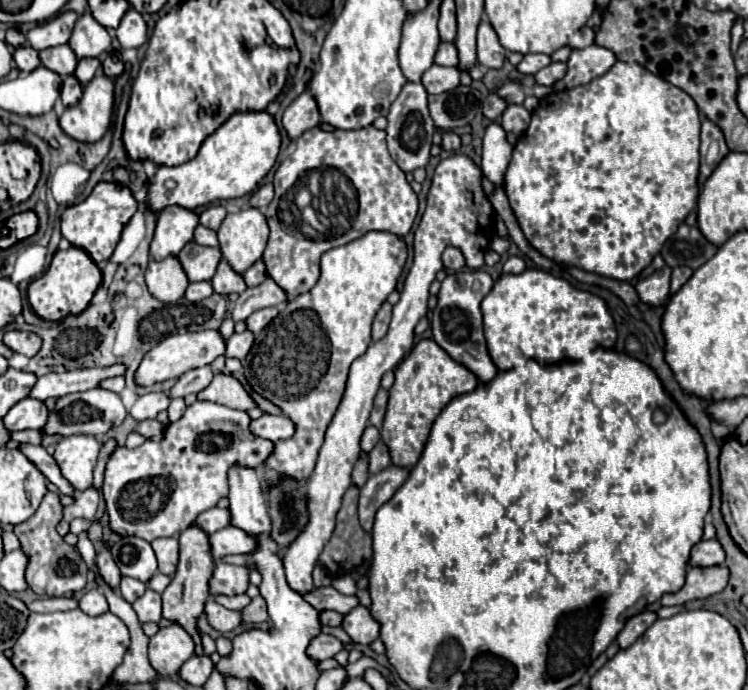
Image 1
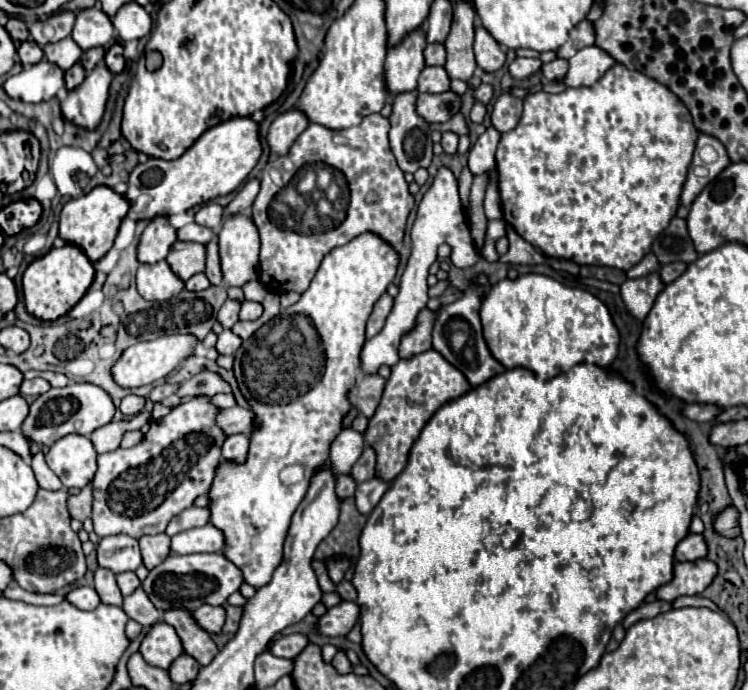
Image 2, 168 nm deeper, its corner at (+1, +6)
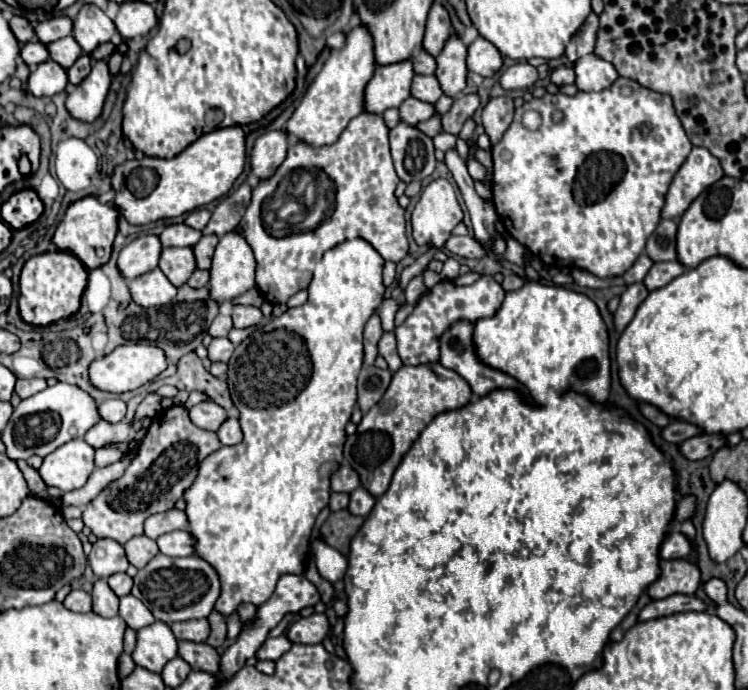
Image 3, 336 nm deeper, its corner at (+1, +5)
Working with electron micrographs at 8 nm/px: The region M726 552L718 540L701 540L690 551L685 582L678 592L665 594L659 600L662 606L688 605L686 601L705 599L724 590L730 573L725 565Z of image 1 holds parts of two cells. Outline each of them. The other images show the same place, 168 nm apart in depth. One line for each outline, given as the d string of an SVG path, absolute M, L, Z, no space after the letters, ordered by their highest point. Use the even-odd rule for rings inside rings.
M701 540L690 551L689 566L713 567L725 564L726 552L718 540Z
M714 565L713 567L691 567L688 566L685 582L678 592L665 594L659 600L662 606L688 605L686 601L692 599L705 599L724 590L729 581L730 573L728 566Z

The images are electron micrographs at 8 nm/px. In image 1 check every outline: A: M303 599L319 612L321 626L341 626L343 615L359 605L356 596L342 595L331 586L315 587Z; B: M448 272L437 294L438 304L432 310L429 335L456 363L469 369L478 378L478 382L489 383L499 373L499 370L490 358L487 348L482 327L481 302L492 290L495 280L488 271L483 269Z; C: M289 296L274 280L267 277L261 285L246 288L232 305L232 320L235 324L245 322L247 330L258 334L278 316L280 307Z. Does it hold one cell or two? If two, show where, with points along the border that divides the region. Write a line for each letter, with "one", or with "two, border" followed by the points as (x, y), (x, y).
A: two, border (318, 611), (332, 609), (337, 610), (342, 615)
B: one
C: two, border (279, 308), (275, 306), (258, 308), (245, 321)

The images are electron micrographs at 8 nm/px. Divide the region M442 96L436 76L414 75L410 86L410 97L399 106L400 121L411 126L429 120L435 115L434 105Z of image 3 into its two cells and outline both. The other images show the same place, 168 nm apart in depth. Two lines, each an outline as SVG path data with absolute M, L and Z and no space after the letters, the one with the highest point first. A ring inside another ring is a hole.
M414 75L410 86L410 97L417 101L434 104L442 96L441 86L436 76Z
M409 97L399 106L400 121L411 126L418 122L429 120L435 115L434 104L417 101L417 98Z

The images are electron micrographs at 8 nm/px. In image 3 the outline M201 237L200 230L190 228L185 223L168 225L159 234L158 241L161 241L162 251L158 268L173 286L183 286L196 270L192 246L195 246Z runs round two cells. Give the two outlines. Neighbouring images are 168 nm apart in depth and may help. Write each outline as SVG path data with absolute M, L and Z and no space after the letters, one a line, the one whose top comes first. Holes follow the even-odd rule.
M185 223L168 225L158 236L162 249L169 247L192 247L202 237L200 230L186 226Z
M192 247L162 249L158 268L173 286L180 288L189 281L191 274L197 268Z

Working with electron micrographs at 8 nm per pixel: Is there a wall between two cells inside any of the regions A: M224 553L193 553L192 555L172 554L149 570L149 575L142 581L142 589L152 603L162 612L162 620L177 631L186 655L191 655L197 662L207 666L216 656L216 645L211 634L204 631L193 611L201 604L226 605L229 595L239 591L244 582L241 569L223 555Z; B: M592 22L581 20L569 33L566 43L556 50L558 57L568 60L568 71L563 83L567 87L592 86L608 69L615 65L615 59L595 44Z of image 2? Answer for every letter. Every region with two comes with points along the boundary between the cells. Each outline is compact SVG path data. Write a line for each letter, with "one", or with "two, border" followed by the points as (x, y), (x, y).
A: two, border (161, 611), (173, 607), (182, 607), (192, 612)
B: two, border (593, 45), (590, 44), (579, 48), (567, 59)

